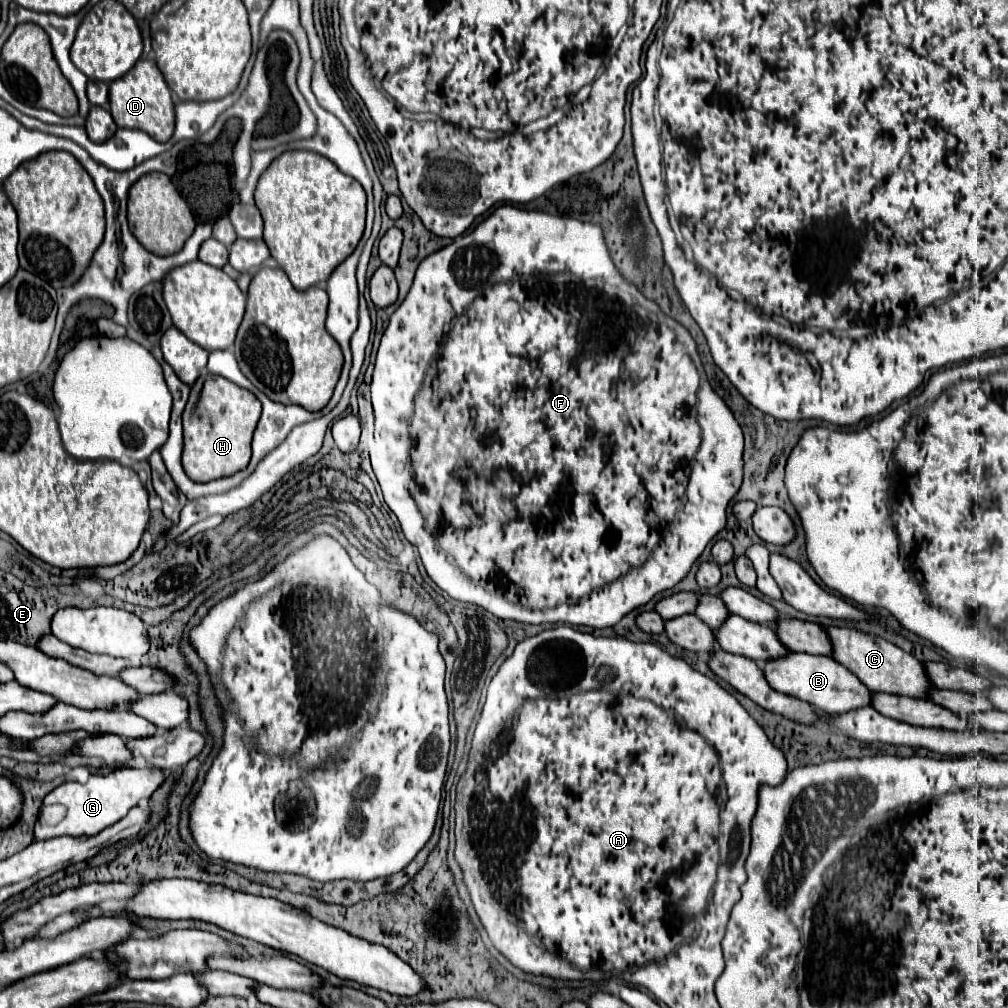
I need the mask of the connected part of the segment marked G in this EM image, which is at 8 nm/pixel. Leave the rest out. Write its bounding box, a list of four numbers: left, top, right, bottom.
[34,765,166,841]

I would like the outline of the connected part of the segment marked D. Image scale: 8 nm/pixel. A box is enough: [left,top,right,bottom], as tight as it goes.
[110,59,174,143]

